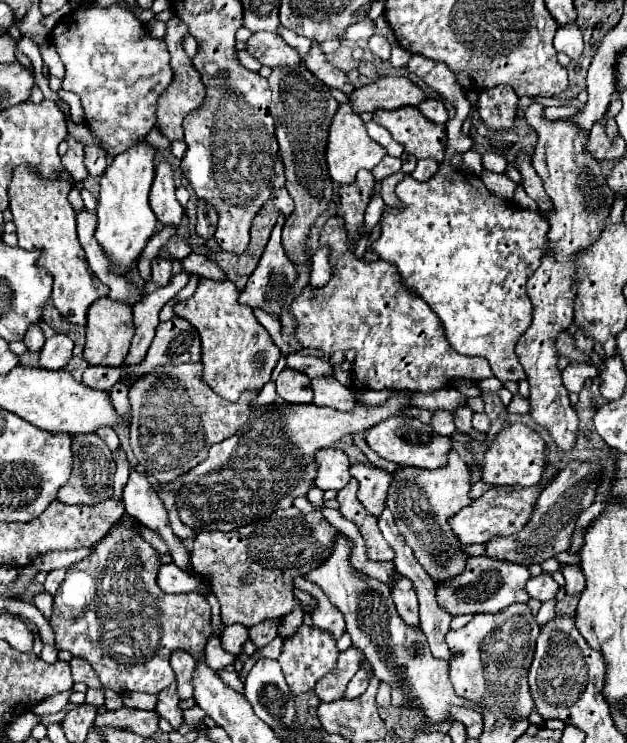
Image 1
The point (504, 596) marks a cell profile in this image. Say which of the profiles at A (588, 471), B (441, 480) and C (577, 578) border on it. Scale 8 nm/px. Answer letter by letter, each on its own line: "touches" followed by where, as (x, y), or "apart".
A: touches (506, 560)
B: touches (455, 575)
C: apart

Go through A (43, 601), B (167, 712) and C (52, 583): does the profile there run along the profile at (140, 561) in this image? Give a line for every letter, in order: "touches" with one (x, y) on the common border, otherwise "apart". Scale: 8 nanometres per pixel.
A: touches (51, 607)
B: touches (166, 687)
C: touches (61, 583)

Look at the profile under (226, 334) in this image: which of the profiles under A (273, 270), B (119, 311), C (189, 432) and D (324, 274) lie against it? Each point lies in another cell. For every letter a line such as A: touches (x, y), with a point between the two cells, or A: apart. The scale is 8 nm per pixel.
A: touches (241, 303)
B: apart
C: touches (217, 393)
D: apart

